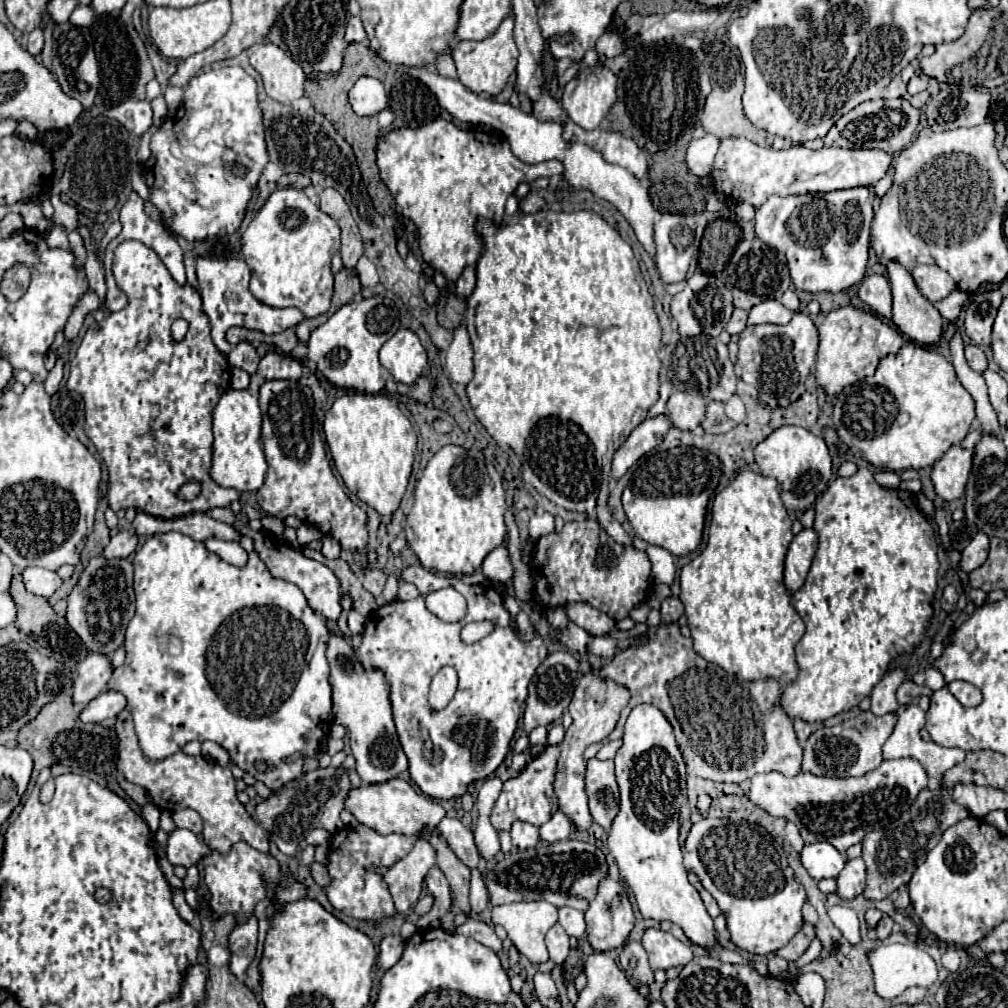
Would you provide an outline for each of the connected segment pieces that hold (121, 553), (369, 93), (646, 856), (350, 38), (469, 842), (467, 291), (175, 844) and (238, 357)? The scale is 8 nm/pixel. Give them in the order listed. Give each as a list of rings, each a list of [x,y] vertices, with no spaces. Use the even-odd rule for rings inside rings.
[[[119,532],[111,538],[111,542],[105,546],[103,556],[107,560],[111,558],[129,558],[137,548],[137,534],[135,532]]]
[[[361,76],[349,90],[349,102],[355,114],[377,114],[387,106],[387,94],[377,78]]]
[[[649,704],[635,706],[625,722],[623,748],[615,756],[615,774],[617,774],[617,784],[619,784],[619,792],[621,792],[621,802],[619,802],[619,814],[615,816],[615,822],[611,824],[611,830],[609,830],[607,844],[619,866],[621,878],[635,894],[637,908],[643,914],[643,918],[653,918],[657,922],[671,920],[671,922],[679,924],[697,946],[701,946],[701,948],[717,946],[713,920],[707,914],[707,910],[699,898],[699,892],[687,880],[681,846],[677,842],[677,838],[679,838],[679,810],[677,808],[683,802],[683,794],[679,788],[681,762],[683,762],[683,758],[679,754],[679,748],[677,748],[677,742],[673,736],[673,728],[667,722],[667,718],[663,716],[663,712]]]
[[[351,16],[349,22],[347,22],[345,40],[347,40],[347,42],[365,42],[365,38],[367,38],[367,34],[365,34],[365,30],[363,30],[363,26],[361,26],[359,16]]]
[[[445,816],[439,822],[437,830],[449,842],[449,846],[459,856],[459,860],[463,860],[469,868],[477,868],[477,864],[479,864],[479,852],[477,852],[475,840],[473,840],[473,832],[469,828],[465,828],[457,818]]]
[[[467,266],[467,268],[463,270],[463,274],[461,274],[461,276],[457,278],[457,282],[455,282],[455,292],[457,292],[459,296],[467,298],[467,296],[471,296],[473,288],[475,288],[475,266]]]
[[[175,828],[167,838],[165,856],[173,866],[189,868],[197,864],[207,852],[209,852],[209,846],[187,828]]]
[[[239,342],[231,352],[229,352],[229,364],[233,368],[241,368],[247,370],[249,374],[253,374],[257,370],[259,364],[259,354],[255,352],[255,348],[249,342]]]

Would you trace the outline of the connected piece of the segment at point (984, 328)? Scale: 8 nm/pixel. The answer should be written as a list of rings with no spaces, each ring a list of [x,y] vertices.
[[[999,288],[977,294],[965,310],[965,334],[979,346],[991,344],[991,326],[1001,306]]]

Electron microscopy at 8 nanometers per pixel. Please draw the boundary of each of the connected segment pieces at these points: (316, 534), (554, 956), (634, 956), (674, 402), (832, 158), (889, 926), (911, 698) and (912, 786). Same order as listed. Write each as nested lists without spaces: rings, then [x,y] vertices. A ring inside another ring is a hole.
[[[301,524],[301,526],[297,528],[297,540],[299,540],[303,546],[309,544],[311,540],[321,540],[321,538],[323,538],[323,534],[321,534],[321,530],[315,528],[315,526]]]
[[[561,924],[551,926],[551,930],[545,934],[545,944],[549,950],[549,960],[555,962],[557,966],[561,966],[569,954],[569,936],[567,932],[561,928]]]
[[[627,940],[619,954],[619,964],[625,970],[625,974],[637,984],[645,984],[645,986],[653,984],[653,970],[647,962],[647,952],[643,950],[641,942]]]
[[[675,392],[667,402],[667,410],[669,410],[673,426],[677,426],[679,430],[693,430],[705,420],[703,396],[691,396],[687,392]]]
[[[745,138],[721,140],[715,156],[711,178],[717,190],[729,196],[729,202],[749,202],[761,206],[771,194],[791,196],[805,192],[831,192],[857,186],[875,186],[889,170],[891,156],[883,150],[845,150],[845,148],[821,148],[807,150],[803,146],[791,146],[789,150],[761,148]]]
[[[883,914],[883,918],[881,918],[881,922],[877,924],[877,940],[885,940],[885,938],[889,938],[889,934],[893,932],[893,928],[895,928],[895,922],[887,916],[887,914]]]
[[[905,680],[905,682],[899,686],[899,690],[897,690],[897,702],[901,704],[901,708],[917,702],[919,696],[921,696],[921,686],[917,686],[917,684],[911,682],[911,680]]]
[[[883,760],[879,768],[861,778],[827,778],[805,772],[793,778],[787,778],[779,772],[759,774],[753,778],[747,796],[753,804],[767,810],[769,814],[795,822],[805,842],[823,840],[845,854],[847,848],[861,842],[867,832],[887,828],[893,820],[897,820],[925,786],[927,774],[919,762]]]

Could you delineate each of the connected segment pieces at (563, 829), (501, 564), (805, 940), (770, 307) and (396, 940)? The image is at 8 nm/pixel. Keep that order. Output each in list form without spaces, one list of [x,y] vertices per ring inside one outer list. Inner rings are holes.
[[[559,810],[559,812],[555,812],[555,814],[551,816],[549,822],[545,822],[543,826],[539,826],[539,838],[541,838],[543,842],[553,844],[553,842],[559,842],[559,840],[567,840],[573,830],[575,830],[575,828],[573,828],[573,824],[569,822],[569,818]]]
[[[499,546],[495,548],[493,552],[487,554],[487,558],[483,560],[483,566],[481,566],[483,574],[489,578],[489,580],[495,580],[495,582],[509,582],[511,576],[513,576],[513,564],[509,560],[509,552],[505,546]]]
[[[803,924],[803,928],[791,938],[791,942],[787,946],[783,946],[783,950],[777,950],[775,956],[781,956],[789,962],[797,960],[807,950],[807,946],[811,944],[813,938],[815,938],[815,928],[809,926],[809,924]]]
[[[763,300],[749,312],[749,324],[787,324],[793,312],[777,300]]]
[[[387,936],[379,944],[379,954],[377,954],[377,968],[387,970],[391,968],[403,954],[405,940],[401,936]]]

